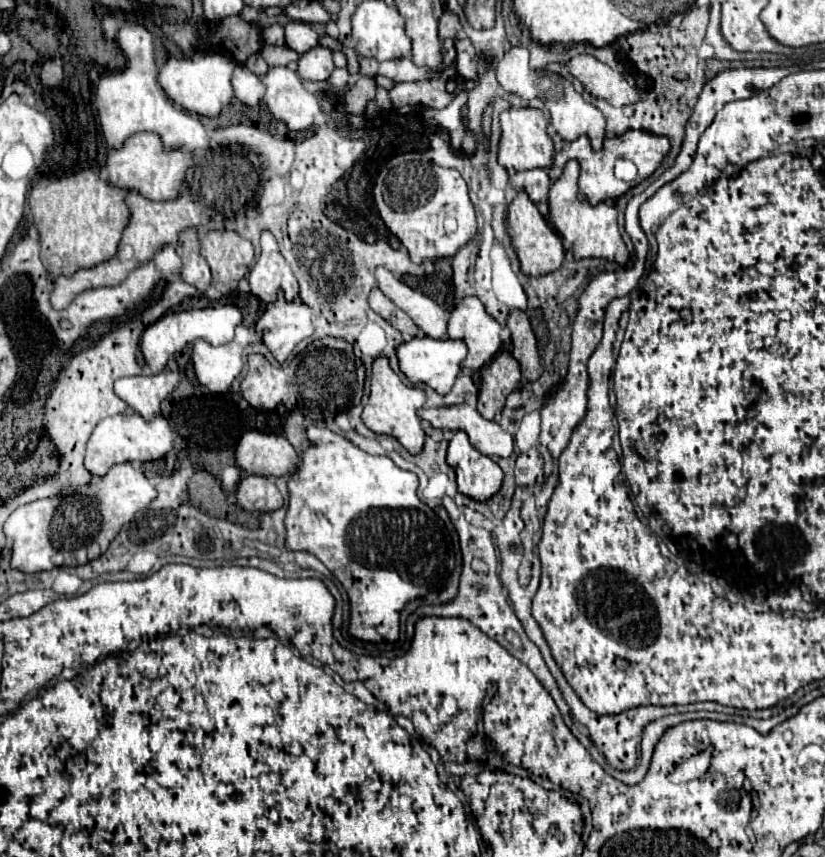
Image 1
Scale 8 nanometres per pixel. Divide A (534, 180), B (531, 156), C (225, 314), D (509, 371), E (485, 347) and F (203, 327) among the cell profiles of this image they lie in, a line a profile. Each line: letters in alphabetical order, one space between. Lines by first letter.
A
B
C F
D
E

